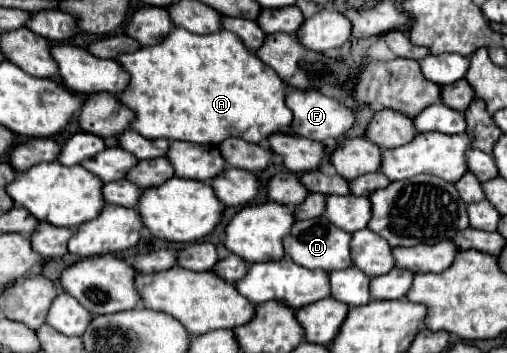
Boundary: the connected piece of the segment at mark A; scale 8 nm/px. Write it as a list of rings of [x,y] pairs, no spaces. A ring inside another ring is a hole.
[[[172,28],[168,36],[154,44],[142,46],[132,54],[118,54],[116,62],[130,74],[130,84],[116,98],[134,110],[136,118],[130,128],[144,138],[186,140],[194,144],[220,144],[222,140],[236,136],[246,142],[264,142],[280,126],[290,126],[292,110],[284,104],[286,86],[272,68],[264,66],[254,52],[250,52],[236,34],[220,30],[214,34],[192,34],[184,28]]]

